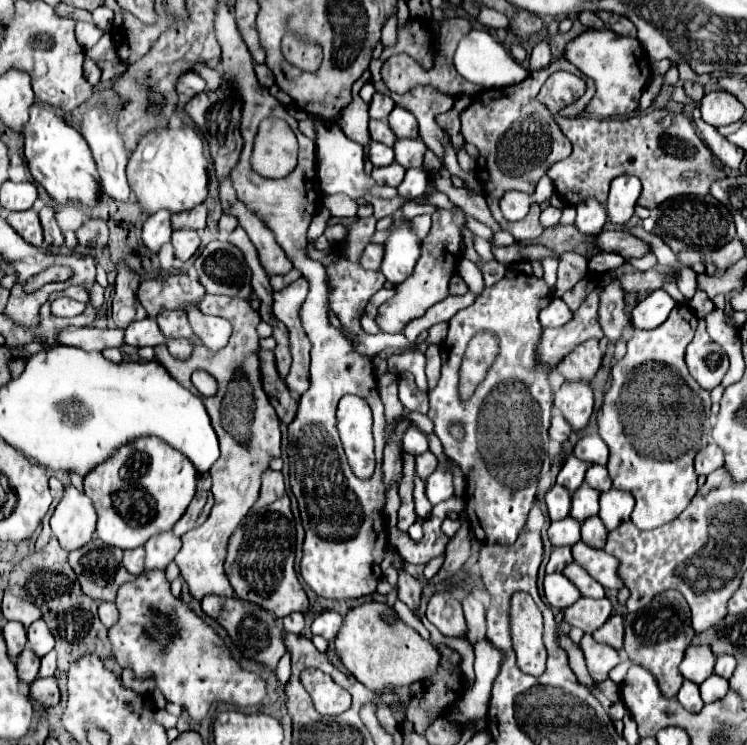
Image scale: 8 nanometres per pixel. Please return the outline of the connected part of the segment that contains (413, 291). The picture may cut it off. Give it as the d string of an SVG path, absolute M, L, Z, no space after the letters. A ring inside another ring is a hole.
M436 210L432 214L432 230L422 240L422 254L420 254L420 258L414 266L412 276L406 278L402 284L398 284L394 298L390 298L388 302L384 302L378 308L376 322L382 328L382 332L392 332L392 334L402 332L404 326L410 320L424 316L424 312L430 306L434 306L436 302L440 302L448 296L448 280L452 278L458 262L462 260L462 254L460 254L460 240L462 240L460 224L464 224L462 216L454 216L448 210ZM450 244L456 244L456 250L452 250Z

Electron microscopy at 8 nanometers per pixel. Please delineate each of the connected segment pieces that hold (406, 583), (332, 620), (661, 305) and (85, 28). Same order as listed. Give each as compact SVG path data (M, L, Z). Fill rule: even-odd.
M394 564L394 566L396 566L398 572L400 572L400 578L398 578L398 598L400 598L414 614L418 614L418 610L420 610L420 596L422 596L422 584L420 584L416 578L408 576L406 572L402 572L402 564Z
M322 612L320 616L316 616L316 620L312 622L312 634L318 634L326 640L334 640L338 626L342 624L342 616L338 612Z
M656 290L654 294L648 294L642 302L638 302L632 310L632 326L640 330L652 330L668 318L674 306L676 302L664 290Z
M78 22L76 24L76 38L78 38L78 44L84 50L90 50L102 38L102 34L104 32L94 24L88 24L88 22Z

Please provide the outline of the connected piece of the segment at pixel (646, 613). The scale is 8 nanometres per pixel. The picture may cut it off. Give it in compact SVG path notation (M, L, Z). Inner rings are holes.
M668 590L666 594L660 594L650 602L650 606L624 616L624 652L628 658L646 670L650 670L658 684L662 686L662 692L672 698L678 694L682 686L682 674L678 670L686 646L694 638L694 630L690 624L690 608L688 602L678 594L676 590Z

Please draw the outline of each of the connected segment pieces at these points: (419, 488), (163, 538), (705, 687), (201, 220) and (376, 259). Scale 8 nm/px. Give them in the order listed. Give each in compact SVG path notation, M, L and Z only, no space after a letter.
M414 474L414 504L416 504L418 518L426 520L432 512L432 504L426 498L426 482L418 474Z
M172 530L152 536L144 544L144 548L146 548L146 568L164 570L166 564L174 560L174 556L178 554L180 546L182 546L180 536L176 536Z
M712 674L710 678L706 678L702 684L700 684L700 694L702 694L702 700L708 704L708 702L716 702L720 698L724 698L728 692L728 680L718 676L718 674Z
M200 204L200 206L194 206L192 210L186 210L186 212L178 212L172 216L172 228L194 228L194 230L202 230L206 226L206 206Z
M368 244L358 258L358 264L366 270L378 270L380 262L382 262L382 244Z

